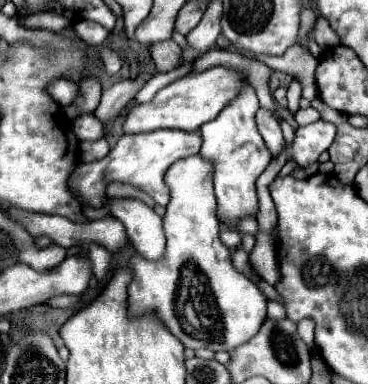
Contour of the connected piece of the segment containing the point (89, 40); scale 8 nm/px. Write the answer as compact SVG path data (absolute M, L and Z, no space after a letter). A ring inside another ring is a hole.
M87 19L75 23L75 31L79 39L83 39L87 45L101 45L109 37L109 31L103 25L87 21Z

